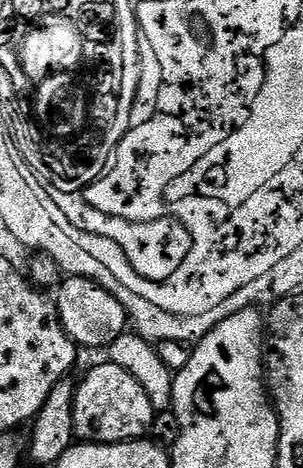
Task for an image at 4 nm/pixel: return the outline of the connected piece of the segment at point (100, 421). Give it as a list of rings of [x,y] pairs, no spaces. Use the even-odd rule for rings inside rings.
[[[103,362],[76,384],[74,402],[74,426],[81,441],[93,444],[120,444],[123,440],[134,440],[149,435],[156,409],[146,396],[146,390],[122,366]]]

